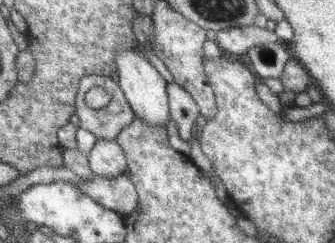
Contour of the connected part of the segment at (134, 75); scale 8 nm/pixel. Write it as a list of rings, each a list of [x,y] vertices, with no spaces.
[[[137,45],[121,49],[116,54],[115,66],[118,71],[118,83],[125,93],[126,99],[135,117],[141,118],[150,127],[166,126],[169,121],[169,97],[166,92],[166,80],[137,50]]]

